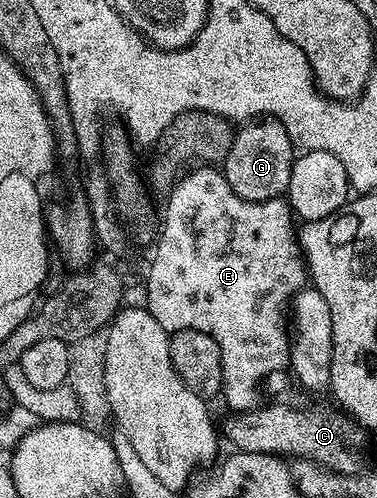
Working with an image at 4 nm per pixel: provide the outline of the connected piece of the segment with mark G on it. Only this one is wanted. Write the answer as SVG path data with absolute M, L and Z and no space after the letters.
M260 116L244 121L236 129L233 148L229 148L229 156L222 162L221 169L239 196L250 202L264 202L286 195L296 154L296 147L283 123L276 118Z

